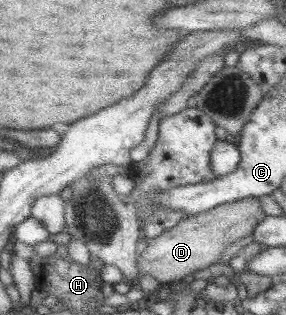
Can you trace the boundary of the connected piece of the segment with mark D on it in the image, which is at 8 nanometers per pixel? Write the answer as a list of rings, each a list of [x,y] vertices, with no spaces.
[[[248,197],[220,205],[194,217],[183,218],[173,229],[148,240],[147,247],[138,256],[142,275],[151,275],[159,282],[169,283],[180,281],[189,274],[193,276],[193,273],[211,267],[213,263],[221,261],[229,245],[245,239],[247,235],[252,235],[259,222],[266,219],[268,215],[266,209],[262,207],[261,198]]]

